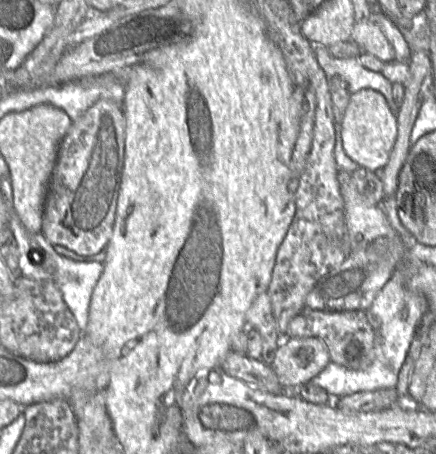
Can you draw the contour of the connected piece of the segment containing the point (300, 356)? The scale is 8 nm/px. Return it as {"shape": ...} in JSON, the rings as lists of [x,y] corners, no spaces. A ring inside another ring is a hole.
{"shape":[[[284,337],[271,367],[284,387],[298,389],[330,362],[328,348],[321,339]]]}

